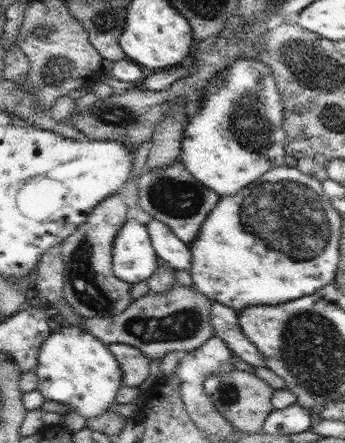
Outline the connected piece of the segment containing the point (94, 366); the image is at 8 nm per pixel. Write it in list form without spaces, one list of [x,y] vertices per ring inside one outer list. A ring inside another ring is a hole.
[[[62,320],[53,324],[51,334],[41,342],[37,354],[37,389],[45,399],[67,404],[70,411],[80,414],[86,421],[105,414],[109,406],[116,403],[118,389],[123,385],[123,371],[117,359],[108,345],[83,326],[72,326]]]

